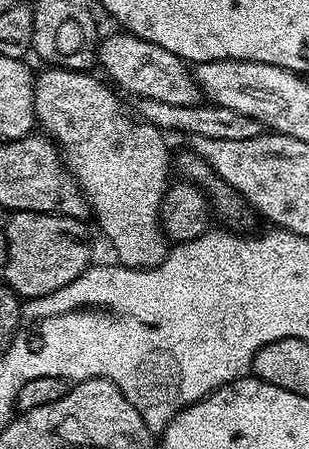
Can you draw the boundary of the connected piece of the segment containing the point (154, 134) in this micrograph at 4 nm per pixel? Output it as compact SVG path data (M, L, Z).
M45 68L42 74L38 73L36 75L33 84L33 112L35 122L48 137L56 142L58 150L61 151L61 159L65 162L65 166L69 169L70 174L73 175L73 181L76 182L81 190L81 195L87 199L89 203L91 218L97 221L97 226L101 229L102 236L109 241L110 248L117 253L116 261L120 263L120 265L128 266L130 270L155 268L159 264L163 264L163 260L171 249L170 243L167 241L167 235L165 231L161 229L160 224L161 201L165 198L165 192L171 185L171 177L169 178L169 146L165 143L166 135L158 130L156 126L152 126L150 122L142 122L140 118L134 116L130 111L129 115L128 112L125 111L124 104L117 99L118 93L110 86L110 83L102 80L100 77L98 78L99 79L93 75L93 72L83 70Z

